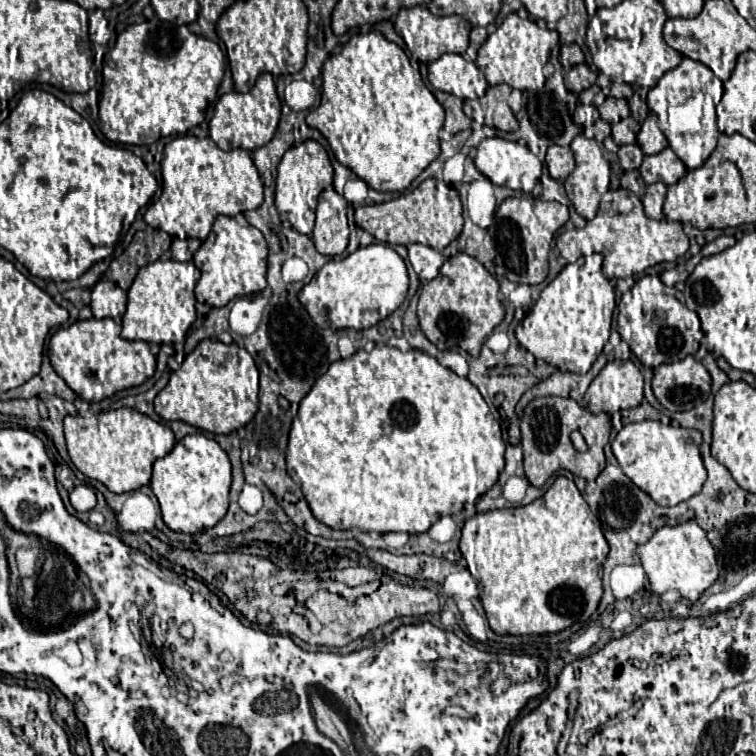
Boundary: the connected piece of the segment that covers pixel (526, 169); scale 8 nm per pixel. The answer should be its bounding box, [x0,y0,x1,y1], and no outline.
[474,137,542,195]

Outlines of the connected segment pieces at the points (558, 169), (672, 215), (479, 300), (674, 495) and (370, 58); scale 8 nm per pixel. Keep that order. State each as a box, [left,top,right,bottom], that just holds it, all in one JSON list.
[[545,145,574,179],[664,149,752,229],[418,253,504,357],[612,421,706,507],[306,31,444,193]]

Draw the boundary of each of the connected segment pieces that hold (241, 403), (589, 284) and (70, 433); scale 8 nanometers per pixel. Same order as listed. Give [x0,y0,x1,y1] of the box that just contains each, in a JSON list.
[[154,339,258,433],[516,253,616,373],[64,409,176,493]]

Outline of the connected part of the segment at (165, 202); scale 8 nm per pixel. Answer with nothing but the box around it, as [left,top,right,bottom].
[144,135,264,241]

